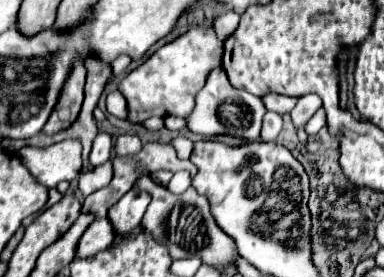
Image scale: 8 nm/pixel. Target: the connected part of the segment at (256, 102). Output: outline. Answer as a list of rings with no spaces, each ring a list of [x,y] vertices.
[[[222,66],[214,68],[208,74],[206,86],[200,90],[196,96],[196,110],[188,116],[188,128],[196,134],[202,136],[214,136],[214,134],[230,134],[230,136],[240,136],[246,140],[258,140],[260,130],[262,130],[262,118],[266,114],[264,100],[260,96],[248,94],[246,90],[236,90],[224,72]]]

